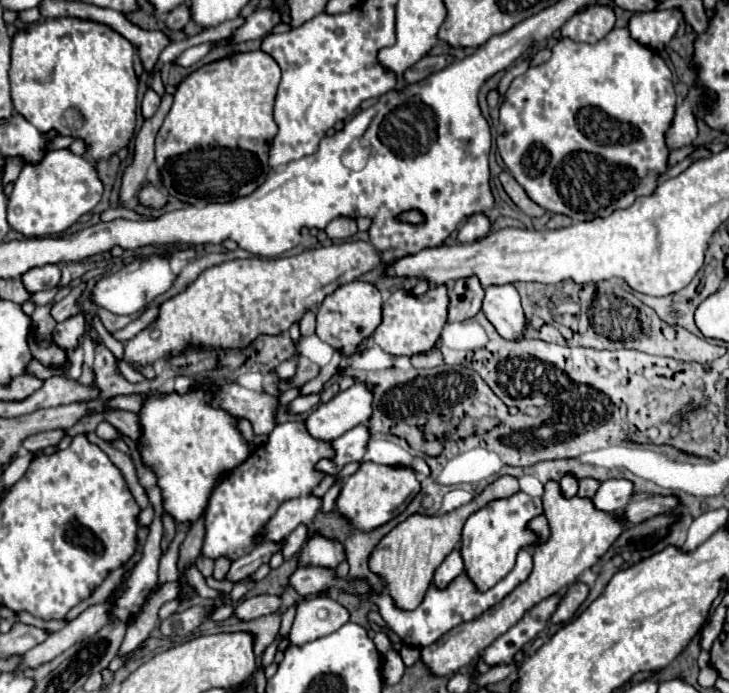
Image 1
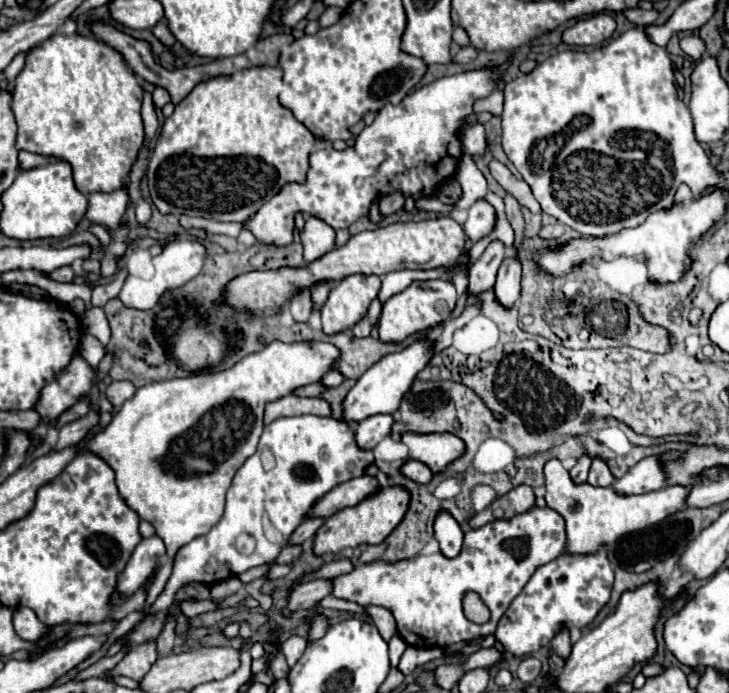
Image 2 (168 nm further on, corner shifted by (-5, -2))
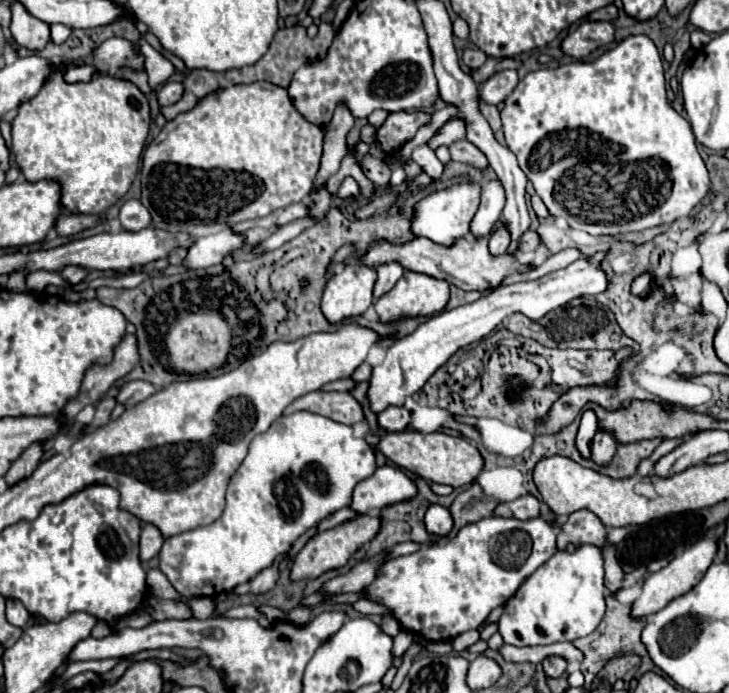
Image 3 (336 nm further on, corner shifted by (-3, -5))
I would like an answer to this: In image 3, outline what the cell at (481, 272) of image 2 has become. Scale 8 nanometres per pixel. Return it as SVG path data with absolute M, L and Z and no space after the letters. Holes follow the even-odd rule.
M502 226L500 230L496 230L496 232L490 236L490 240L488 240L488 250L490 250L492 256L502 256L502 254L506 252L508 244L510 244L510 234L506 234L506 228Z

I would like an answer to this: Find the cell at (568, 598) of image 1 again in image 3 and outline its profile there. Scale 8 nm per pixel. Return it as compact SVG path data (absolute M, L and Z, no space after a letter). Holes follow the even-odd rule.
M548 656L542 660L542 666L546 676L562 676L566 672L568 662L562 656Z

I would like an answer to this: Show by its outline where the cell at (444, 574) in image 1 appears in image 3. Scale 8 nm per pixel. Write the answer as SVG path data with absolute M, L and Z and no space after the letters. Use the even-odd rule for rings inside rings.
M432 504L428 510L426 510L426 518L424 518L424 524L426 524L426 530L430 534L436 534L440 538L446 538L454 526L454 520L452 520L452 514L448 508L444 506L438 506L438 504Z

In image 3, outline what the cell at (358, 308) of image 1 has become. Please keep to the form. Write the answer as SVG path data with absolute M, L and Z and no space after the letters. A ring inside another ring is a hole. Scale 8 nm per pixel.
M346 264L342 272L334 274L322 296L322 314L330 324L354 318L366 312L372 304L372 288L376 270L362 264Z

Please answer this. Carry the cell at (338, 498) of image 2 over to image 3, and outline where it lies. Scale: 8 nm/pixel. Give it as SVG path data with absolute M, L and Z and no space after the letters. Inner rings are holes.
M380 466L370 478L356 484L350 508L358 514L382 510L390 502L402 502L414 494L412 480L394 466Z

